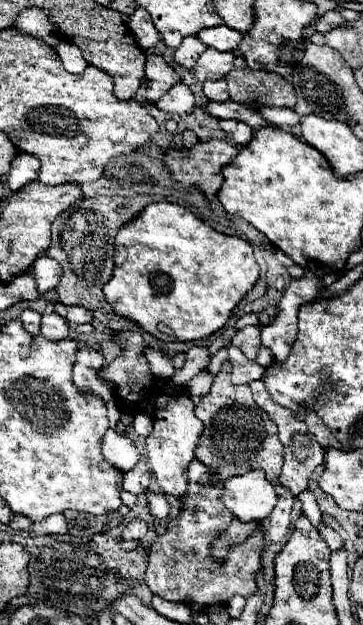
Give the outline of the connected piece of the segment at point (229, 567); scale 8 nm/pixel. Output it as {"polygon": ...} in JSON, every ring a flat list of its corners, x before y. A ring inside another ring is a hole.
{"polygon":[[193,459,189,465,189,485,181,499,179,515,169,519,167,531,157,535,149,549,149,563,145,573,147,587,165,601,173,603,193,603,199,609,209,609,211,605,227,605,235,595,247,599,257,591,257,571,261,569,261,555,265,551,265,527,259,523,255,533,239,545,229,549,225,561,215,563,211,555,213,543,225,533,233,521,231,511,223,503,223,481,219,475]]}

